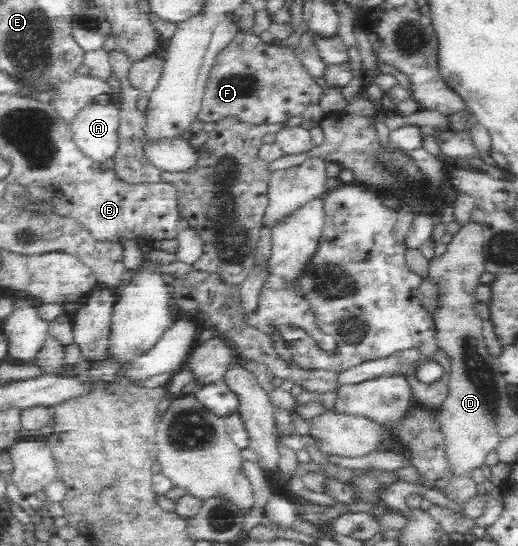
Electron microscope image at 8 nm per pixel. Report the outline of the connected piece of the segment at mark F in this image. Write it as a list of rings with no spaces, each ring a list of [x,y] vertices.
[[[238,31],[236,37],[216,56],[205,83],[197,119],[202,123],[214,123],[232,117],[254,125],[284,122],[291,116],[300,116],[311,104],[320,104],[323,92],[318,80],[301,64],[294,50],[274,42],[264,43],[254,31]]]

